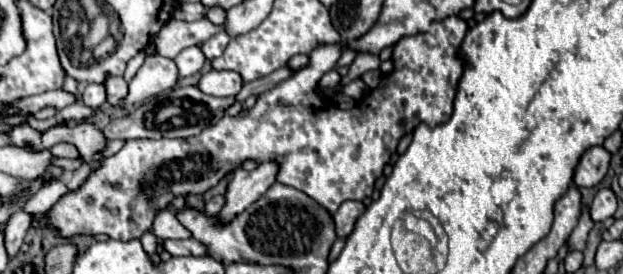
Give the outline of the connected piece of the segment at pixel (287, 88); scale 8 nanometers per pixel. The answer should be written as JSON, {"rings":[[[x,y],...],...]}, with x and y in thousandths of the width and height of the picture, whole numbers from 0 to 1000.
{"rings":[[[721,58],[721,66],[714,66],[714,73],[701,80],[701,88],[695,88],[695,102],[692,102],[689,117],[679,117],[679,124],[669,124],[669,131],[644,139],[644,146],[634,161],[631,197],[628,197],[631,255],[628,255],[624,270],[615,270],[612,292],[608,292],[608,314],[599,321],[599,328],[589,328],[586,350],[579,358],[579,372],[573,372],[563,401],[551,401],[551,394],[538,387],[535,365],[515,365],[515,358],[506,343],[506,328],[509,328],[509,292],[515,292],[515,277],[518,277],[522,263],[528,263],[528,255],[538,248],[538,234],[541,234],[544,204],[551,197],[551,182],[557,175],[557,161],[554,161],[554,146],[547,146],[544,161],[512,168],[512,175],[506,175],[506,182],[496,197],[496,226],[493,226],[486,248],[480,248],[477,263],[470,263],[467,285],[461,285],[461,292],[454,292],[451,307],[445,307],[441,321],[435,321],[435,328],[416,343],[416,350],[413,350],[413,372],[409,372],[409,387],[406,387],[403,401],[387,401],[380,423],[368,423],[368,416],[361,416],[348,453],[332,460],[329,474],[323,474],[323,489],[316,489],[316,496],[303,496],[303,504],[255,504],[255,511],[226,504],[226,511],[201,511],[197,540],[194,540],[188,562],[181,562],[181,569],[169,577],[165,591],[159,591],[159,606],[149,613],[149,620],[143,628],[140,657],[136,657],[127,686],[111,693],[104,715],[98,715],[98,723],[95,723],[95,730],[91,730],[91,737],[88,737],[72,781],[53,781],[53,796],[50,796],[50,825],[53,825],[53,832],[69,832],[69,825],[75,825],[75,832],[88,832],[88,847],[91,847],[95,869],[117,869],[117,861],[127,861],[127,854],[133,854],[133,861],[169,854],[169,861],[185,869],[185,876],[194,876],[194,883],[223,876],[233,847],[242,839],[249,781],[258,774],[258,766],[268,766],[268,759],[274,752],[274,737],[278,737],[281,715],[329,708],[332,693],[345,686],[358,642],[371,635],[374,620],[380,620],[380,613],[384,613],[390,591],[396,591],[396,584],[409,584],[409,591],[435,591],[435,584],[438,584],[438,591],[445,591],[445,606],[448,606],[445,657],[448,657],[451,672],[457,672],[457,679],[470,679],[470,686],[490,701],[490,708],[499,715],[506,737],[512,737],[518,759],[525,759],[531,781],[535,781],[535,774],[538,774],[554,730],[586,730],[589,715],[596,715],[599,679],[602,679],[602,657],[615,635],[618,599],[624,591],[628,562],[637,547],[637,518],[640,518],[650,489],[657,489],[660,474],[666,474],[666,460],[673,460],[676,445],[685,445],[685,453],[708,453],[708,445],[717,445],[717,431],[724,423],[724,401],[727,401],[727,358],[730,358],[734,307],[737,307],[737,292],[740,292],[740,270],[743,270],[743,212],[737,204],[737,175],[740,175],[740,153],[743,153],[743,139],[746,139],[746,117],[750,117],[750,80],[740,73],[737,58]]]}

